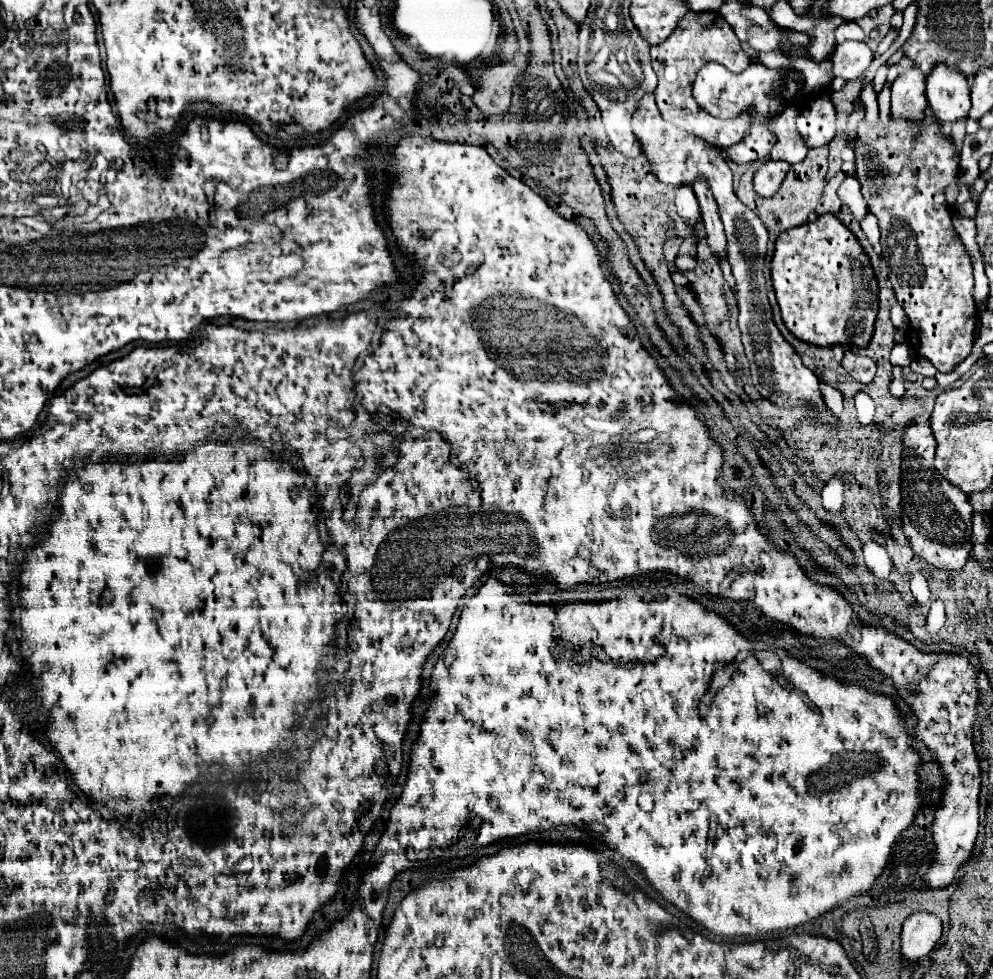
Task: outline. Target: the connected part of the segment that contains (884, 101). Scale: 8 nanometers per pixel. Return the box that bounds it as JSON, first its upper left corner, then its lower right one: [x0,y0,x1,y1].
[878,84,890,124]

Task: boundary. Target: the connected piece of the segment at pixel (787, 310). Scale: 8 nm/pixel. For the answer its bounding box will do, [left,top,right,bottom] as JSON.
[772,214,878,348]

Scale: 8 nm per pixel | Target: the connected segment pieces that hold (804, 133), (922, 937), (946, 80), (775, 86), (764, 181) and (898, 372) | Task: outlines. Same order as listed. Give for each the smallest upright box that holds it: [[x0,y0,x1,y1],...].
[[798,92,836,148],[902,912,942,960],[926,64,970,122],[692,62,792,124],[754,160,790,198],[890,366,904,396]]

